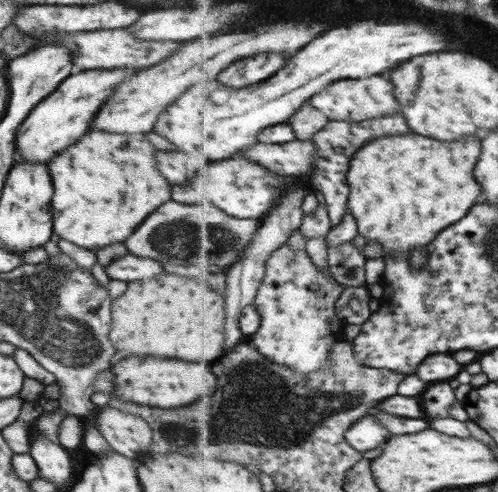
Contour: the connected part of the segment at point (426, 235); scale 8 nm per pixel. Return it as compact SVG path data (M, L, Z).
M410 134L410 136L390 136L376 140L376 144L367 144L364 152L358 152L356 160L351 162L349 181L352 182L352 194L349 213L356 216L360 224L359 232L368 243L376 242L383 247L383 256L401 254L412 250L414 246L432 245L444 228L460 222L470 214L482 196L482 186L478 184L474 172L482 156L482 142L460 140L460 142L440 142L428 136Z

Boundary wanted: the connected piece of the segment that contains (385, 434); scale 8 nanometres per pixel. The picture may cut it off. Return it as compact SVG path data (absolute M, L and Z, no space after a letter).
M376 413L369 414L356 424L353 424L351 430L347 432L348 442L356 450L362 452L382 446L390 436L392 436L392 432L386 430L386 426L376 417Z

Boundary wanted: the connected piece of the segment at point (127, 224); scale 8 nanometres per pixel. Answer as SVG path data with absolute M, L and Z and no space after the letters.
M86 132L60 156L56 154L47 170L54 184L53 233L94 252L124 242L150 210L170 200L170 184L154 168L154 148L148 140L140 140L140 136Z

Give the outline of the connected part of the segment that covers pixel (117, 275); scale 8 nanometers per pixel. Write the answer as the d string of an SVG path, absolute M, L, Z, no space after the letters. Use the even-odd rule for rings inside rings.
M132 254L114 258L104 269L111 279L128 283L134 282L134 280L144 280L144 278L156 278L164 272L158 262L154 262L150 258L138 258Z

